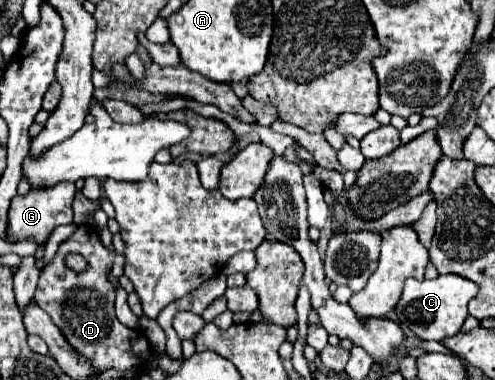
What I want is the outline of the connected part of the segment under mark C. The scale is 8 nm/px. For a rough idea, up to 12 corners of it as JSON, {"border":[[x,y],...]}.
{"border":[[408,278],[398,324],[420,340],[460,332],[478,286]]}

